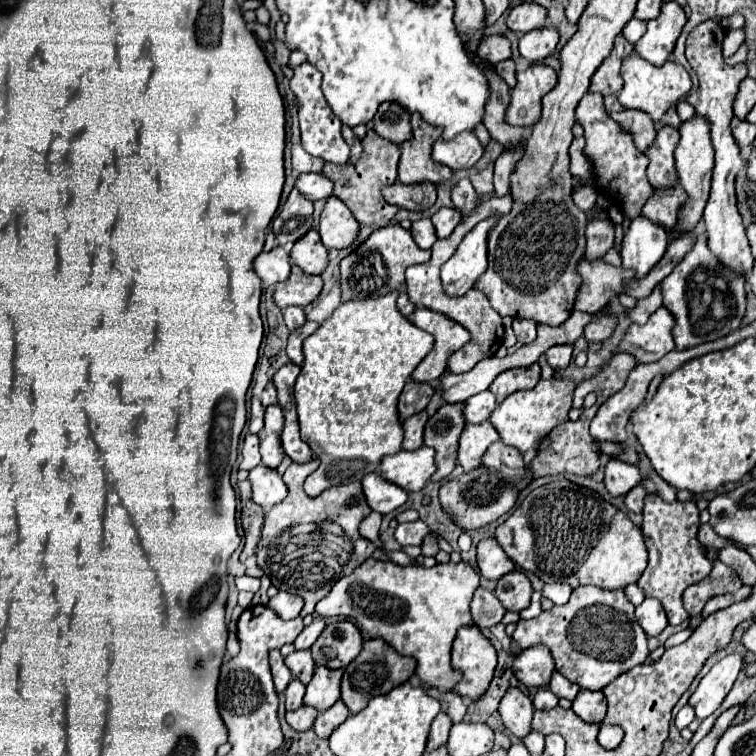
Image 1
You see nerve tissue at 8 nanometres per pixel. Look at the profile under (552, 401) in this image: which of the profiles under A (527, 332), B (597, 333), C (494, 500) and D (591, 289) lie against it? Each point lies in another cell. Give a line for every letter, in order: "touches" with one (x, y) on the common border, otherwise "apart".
A: apart
B: apart
C: touches (511, 445)
D: apart

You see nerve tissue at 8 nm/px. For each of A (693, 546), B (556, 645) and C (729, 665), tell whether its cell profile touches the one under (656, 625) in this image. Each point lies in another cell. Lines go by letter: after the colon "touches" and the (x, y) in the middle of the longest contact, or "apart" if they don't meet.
A: touches (662, 605)
B: touches (639, 623)
C: apart

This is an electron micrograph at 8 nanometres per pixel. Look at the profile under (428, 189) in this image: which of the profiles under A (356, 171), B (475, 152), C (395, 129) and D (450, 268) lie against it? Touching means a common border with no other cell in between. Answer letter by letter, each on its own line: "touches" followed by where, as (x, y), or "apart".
A: touches (385, 199)
B: apart
C: apart
D: apart

